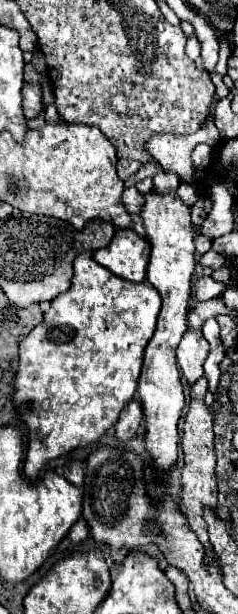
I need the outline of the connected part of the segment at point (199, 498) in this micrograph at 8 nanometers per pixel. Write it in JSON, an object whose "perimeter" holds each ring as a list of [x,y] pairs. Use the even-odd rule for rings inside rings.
{"perimeter":[[[201,377],[191,387],[191,401],[189,401],[189,413],[185,415],[183,435],[181,435],[181,449],[183,449],[183,469],[181,469],[181,493],[179,499],[187,509],[187,521],[189,527],[195,531],[197,539],[203,543],[207,557],[211,557],[211,543],[207,537],[207,525],[203,521],[203,507],[215,509],[217,505],[217,477],[215,477],[215,449],[213,449],[213,417],[209,407],[205,407],[203,399],[207,393],[207,377]]]}

